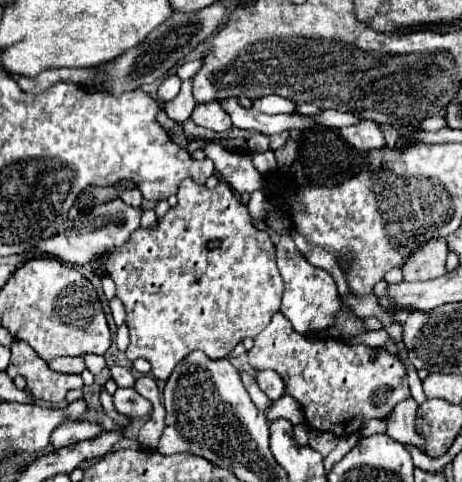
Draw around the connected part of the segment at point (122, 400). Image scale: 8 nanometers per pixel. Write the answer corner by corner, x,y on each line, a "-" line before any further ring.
118,389
114,393
114,407
118,413
134,419
146,415
152,409
152,403
144,399
136,389

